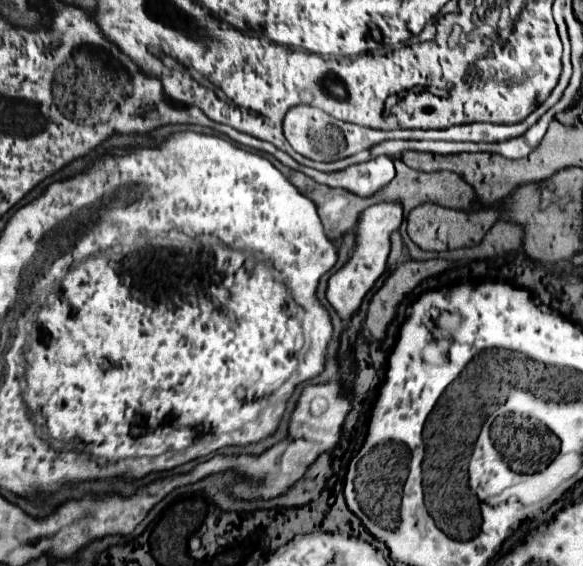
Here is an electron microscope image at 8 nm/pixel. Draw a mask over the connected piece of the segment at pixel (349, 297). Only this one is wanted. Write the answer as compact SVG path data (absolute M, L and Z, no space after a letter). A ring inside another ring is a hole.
M375 204L361 214L361 224L357 230L357 248L351 260L329 278L327 300L337 310L341 320L349 320L351 314L361 306L365 294L373 288L377 278L385 272L387 256L389 256L389 234L401 226L403 210L399 204Z

